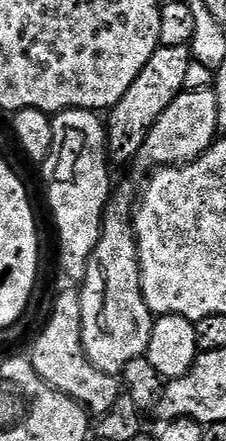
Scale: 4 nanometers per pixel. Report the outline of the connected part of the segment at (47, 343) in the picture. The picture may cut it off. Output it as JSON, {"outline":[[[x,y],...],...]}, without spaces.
{"outline":[[[75,287],[57,294],[56,301],[52,304],[52,313],[48,316],[48,325],[32,344],[30,359],[37,377],[47,387],[78,401],[93,417],[106,415],[110,406],[114,406],[114,402],[118,402],[122,394],[121,381],[98,370],[98,366],[88,360],[88,354],[82,344],[82,302]]]}

